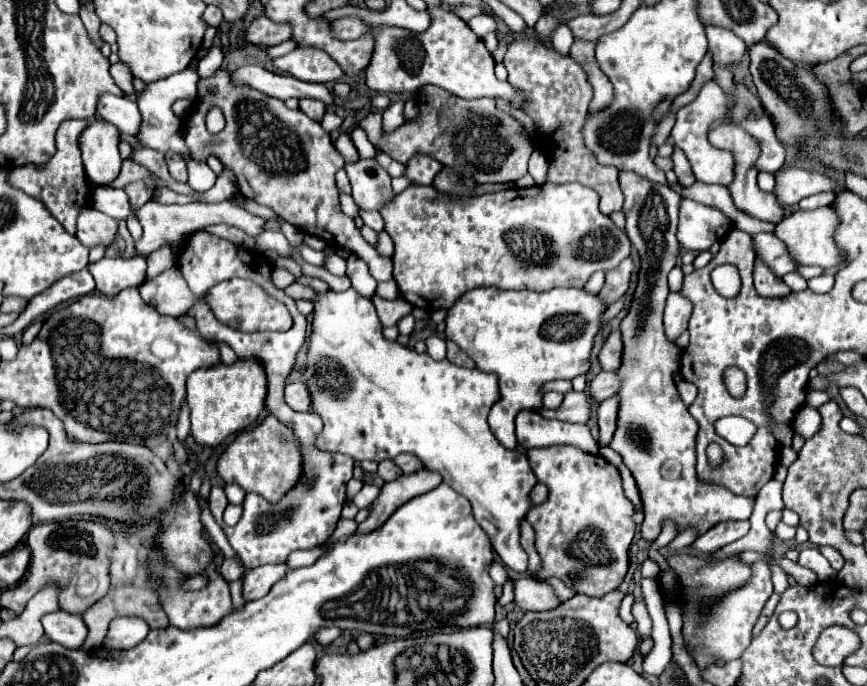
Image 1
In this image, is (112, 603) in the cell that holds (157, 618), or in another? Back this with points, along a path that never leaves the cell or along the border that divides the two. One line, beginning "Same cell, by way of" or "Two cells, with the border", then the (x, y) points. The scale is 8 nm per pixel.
Same cell, by way of (135, 606)

